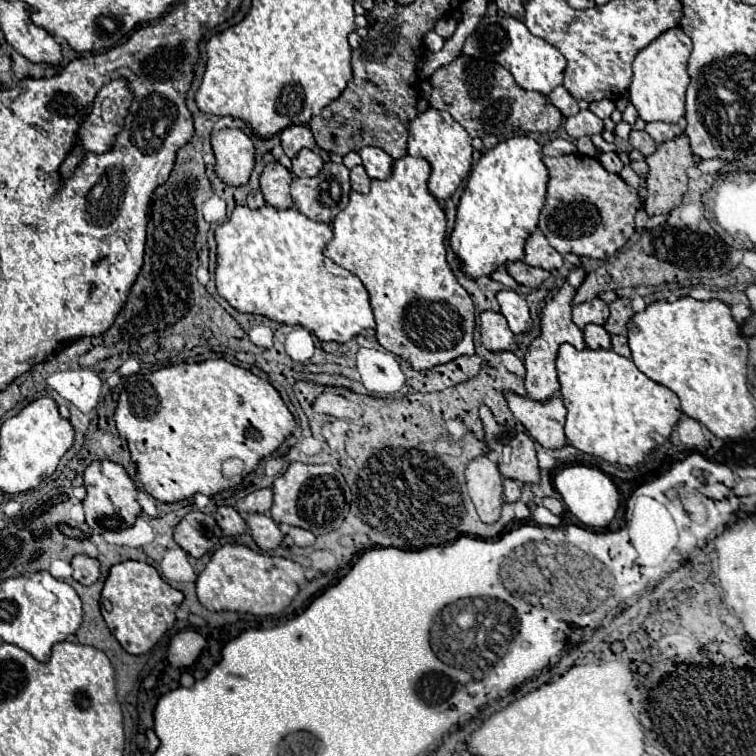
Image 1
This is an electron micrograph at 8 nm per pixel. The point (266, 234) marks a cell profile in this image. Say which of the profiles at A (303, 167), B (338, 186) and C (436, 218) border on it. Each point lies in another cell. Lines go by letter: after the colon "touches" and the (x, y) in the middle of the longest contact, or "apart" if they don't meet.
A: apart
B: touches (310, 218)
C: touches (350, 272)

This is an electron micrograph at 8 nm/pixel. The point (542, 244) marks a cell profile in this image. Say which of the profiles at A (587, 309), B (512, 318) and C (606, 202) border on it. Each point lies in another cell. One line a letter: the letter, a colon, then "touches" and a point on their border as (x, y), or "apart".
A: apart
B: apart
C: touches (549, 242)

